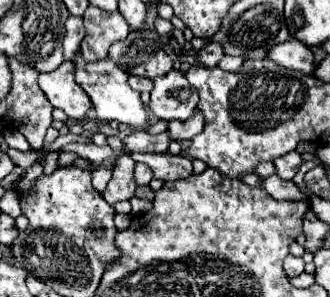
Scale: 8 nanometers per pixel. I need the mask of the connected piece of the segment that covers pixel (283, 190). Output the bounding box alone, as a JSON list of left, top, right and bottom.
[260,175,308,199]

